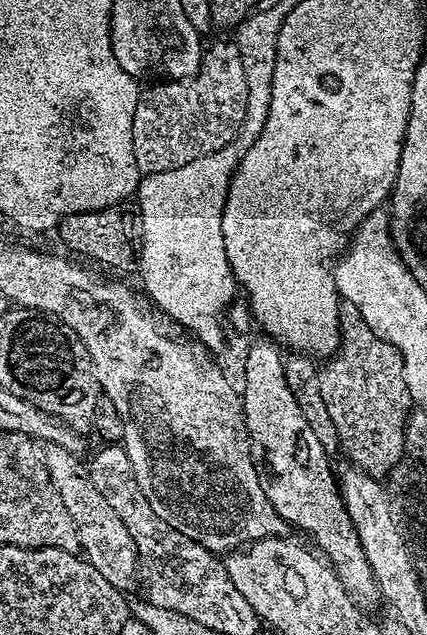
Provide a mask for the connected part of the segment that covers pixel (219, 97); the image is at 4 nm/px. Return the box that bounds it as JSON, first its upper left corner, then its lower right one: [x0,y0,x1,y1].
[133,43,247,174]

